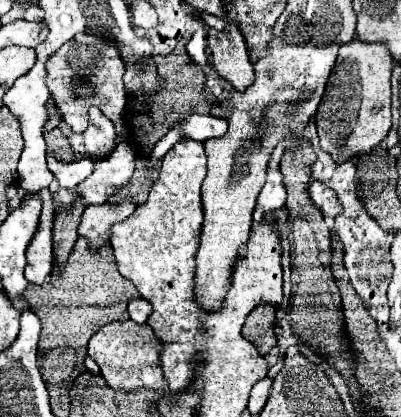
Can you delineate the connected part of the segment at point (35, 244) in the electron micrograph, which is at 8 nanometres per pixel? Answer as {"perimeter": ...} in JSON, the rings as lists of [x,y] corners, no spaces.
{"perimeter":[[[40,189],[38,193],[34,193],[40,197],[42,201],[42,211],[40,211],[40,221],[38,221],[38,229],[26,249],[26,279],[30,283],[42,285],[48,281],[50,273],[52,273],[52,225],[54,225],[54,201],[52,201],[52,193],[48,189]]]}

